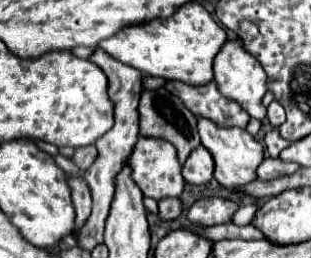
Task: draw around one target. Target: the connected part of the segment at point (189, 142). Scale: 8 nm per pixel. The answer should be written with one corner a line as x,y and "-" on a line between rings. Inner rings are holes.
163,87
157,91
143,91
141,103
139,103
139,119
141,119
139,135
169,141
177,149
177,157
179,157
181,165
187,161
191,151
201,145
195,115
179,101
179,97
167,93
167,89
163,89

